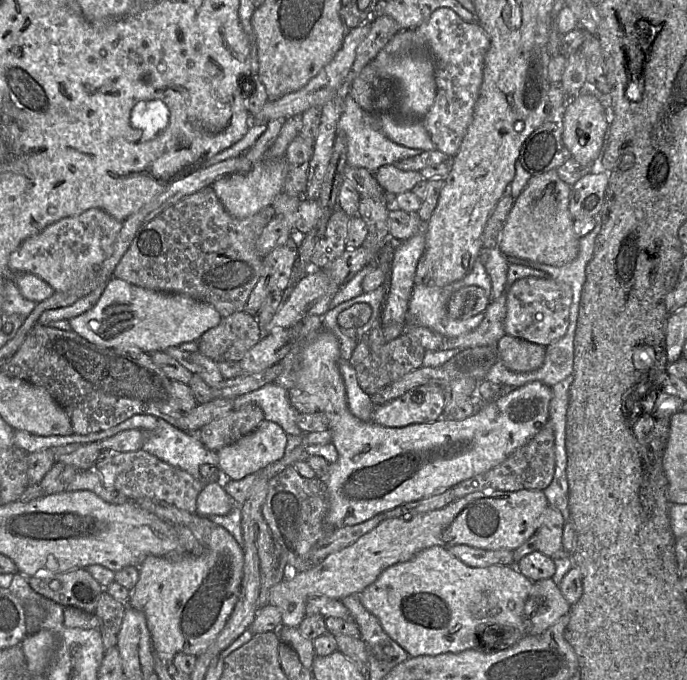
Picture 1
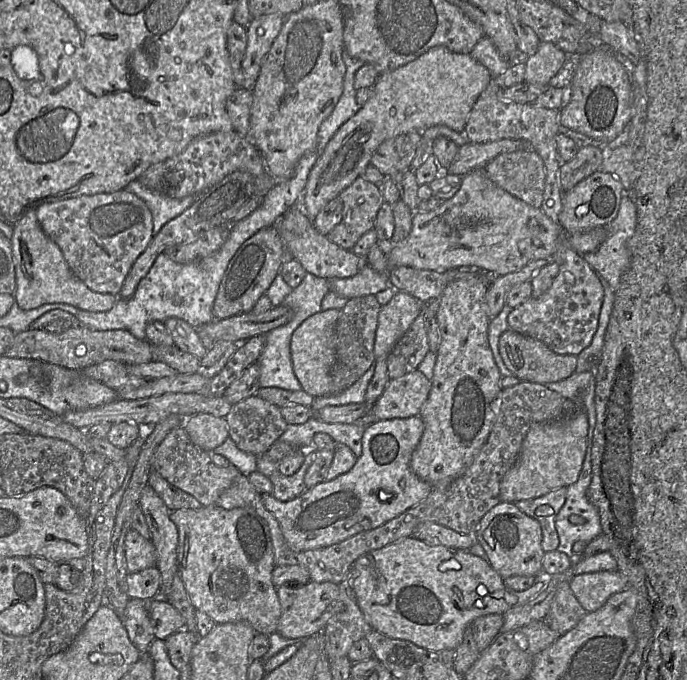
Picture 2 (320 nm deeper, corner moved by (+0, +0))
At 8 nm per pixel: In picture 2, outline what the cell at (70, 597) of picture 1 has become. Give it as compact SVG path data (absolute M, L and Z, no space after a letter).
M150 600L149 615L157 639L185 630L185 619L167 600Z

